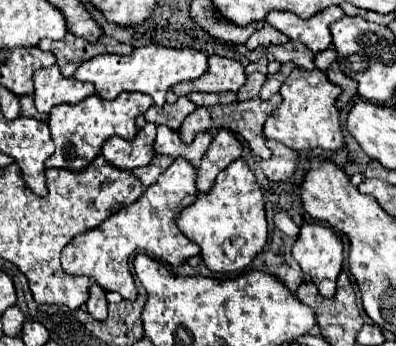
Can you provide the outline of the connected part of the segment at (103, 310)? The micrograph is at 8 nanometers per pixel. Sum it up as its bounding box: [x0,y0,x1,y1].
[85,285,107,319]

